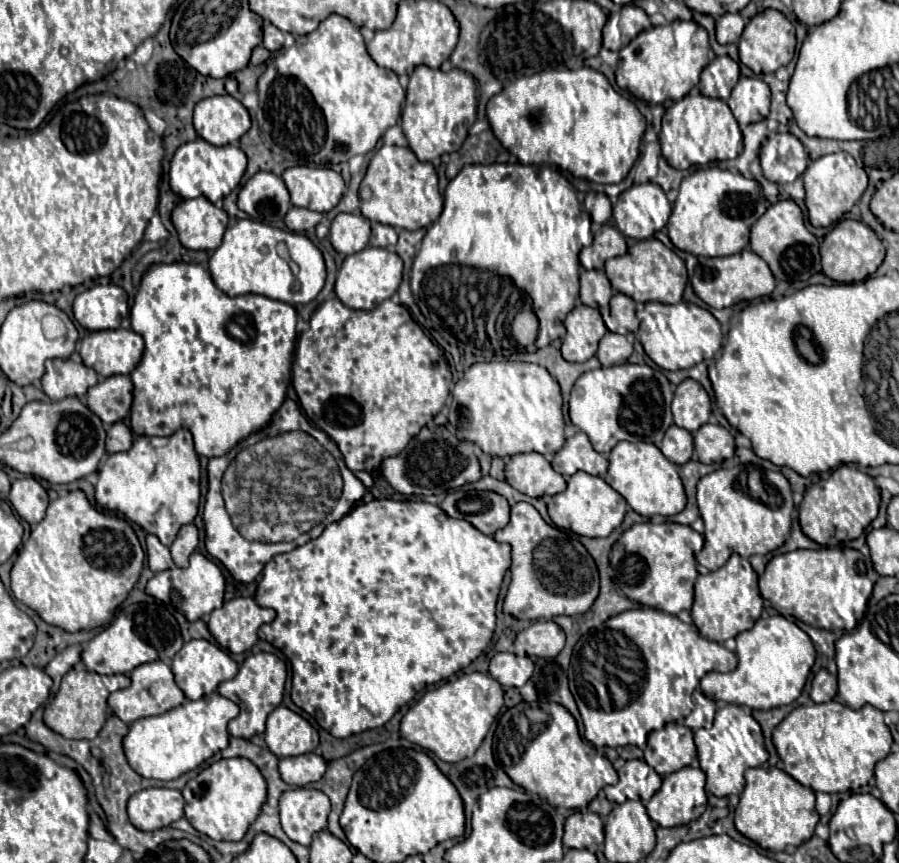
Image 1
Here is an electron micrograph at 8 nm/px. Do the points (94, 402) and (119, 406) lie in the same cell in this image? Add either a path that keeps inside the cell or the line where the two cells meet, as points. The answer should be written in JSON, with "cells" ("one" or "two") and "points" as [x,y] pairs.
{"cells":"one","points":[[108,398]]}

